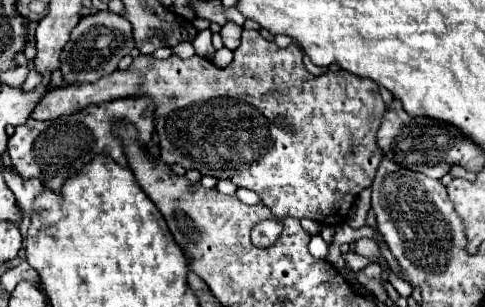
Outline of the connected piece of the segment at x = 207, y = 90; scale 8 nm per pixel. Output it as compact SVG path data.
M242 31L242 43L240 47L234 51L234 59L228 67L216 67L210 59L204 59L204 57L190 57L190 59L180 59L176 55L164 59L164 61L158 61L158 59L152 59L150 55L140 55L132 61L132 65L126 69L126 71L114 71L110 77L102 77L100 81L96 83L74 83L74 85L68 85L68 87L58 87L54 89L52 93L46 93L40 103L36 105L36 109L32 111L32 117L38 119L38 121L46 121L46 119L54 119L54 117L60 117L60 115L68 115L68 113L78 113L82 111L84 107L88 105L98 105L98 103L106 103L106 101L116 101L116 99L128 99L128 97L150 97L152 103L156 105L156 111L154 111L154 125L156 125L156 133L158 133L158 139L160 139L160 159L168 165L172 163L178 163L182 165L184 169L196 169L200 171L202 175L210 175L210 177L216 177L216 179L230 179L234 185L238 187L246 187L254 193L260 195L260 199L270 207L272 211L272 219L266 219L266 221L260 221L258 225L254 225L252 229L252 241L254 245L258 247L270 247L274 245L274 241L278 241L280 233L282 233L282 219L284 217L296 217L296 219L312 219L312 221L318 221L322 225L340 225L346 221L348 217L348 211L352 209L354 205L354 199L366 189L372 185L372 179L374 179L374 173L376 173L376 167L382 159L382 151L378 149L378 143L376 143L376 131L380 127L380 121L382 121L382 115L384 115L384 101L380 97L380 91L378 91L378 85L370 79L360 79L352 73L346 73L346 71L326 71L322 77L314 77L306 71L304 63L302 63L302 49L292 43L288 45L286 49L280 49L274 41L266 41L258 31Z

